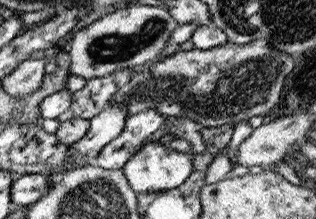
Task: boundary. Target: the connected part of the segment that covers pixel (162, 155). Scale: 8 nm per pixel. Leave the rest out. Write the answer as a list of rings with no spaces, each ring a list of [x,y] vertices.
[[[162,139],[142,146],[124,164],[123,172],[135,193],[150,194],[150,192],[178,188],[195,170],[188,154],[172,150],[166,146],[166,142],[167,139]]]

